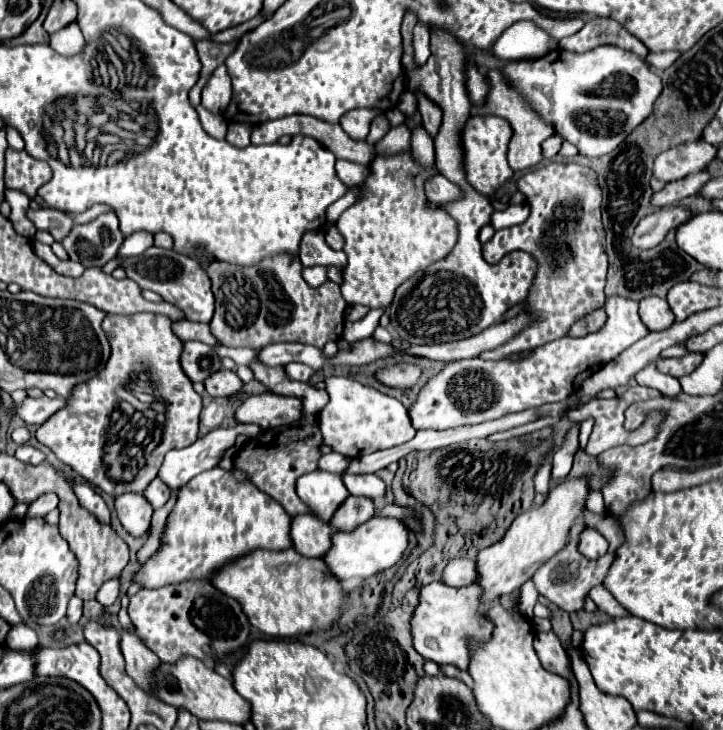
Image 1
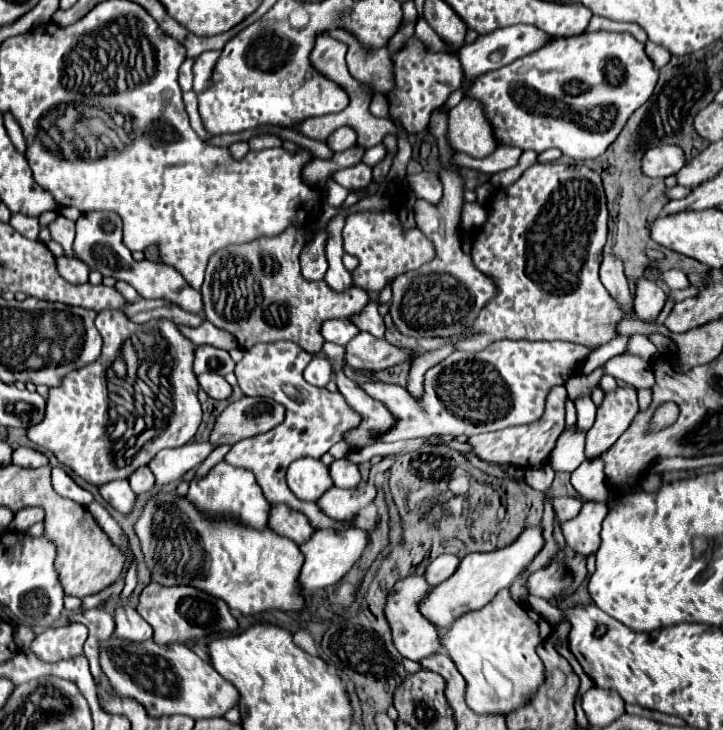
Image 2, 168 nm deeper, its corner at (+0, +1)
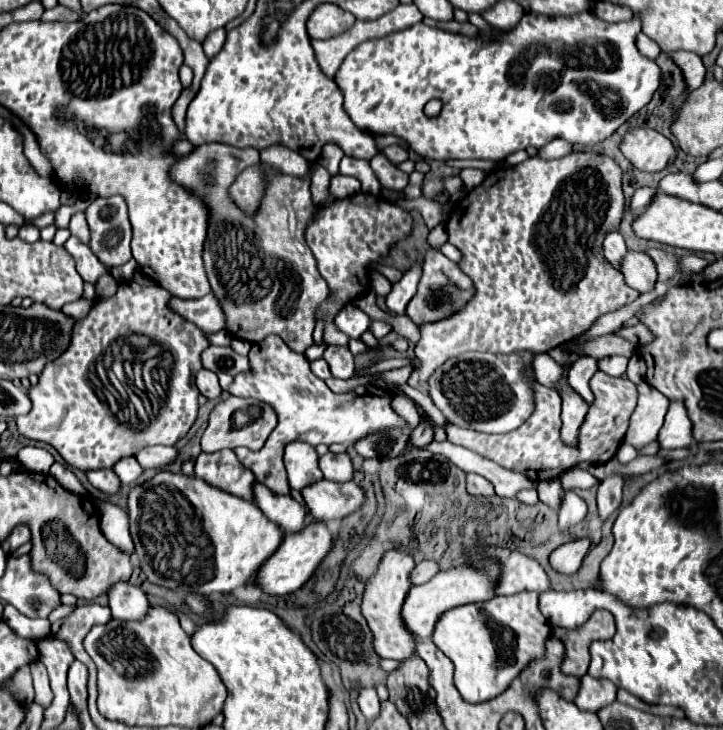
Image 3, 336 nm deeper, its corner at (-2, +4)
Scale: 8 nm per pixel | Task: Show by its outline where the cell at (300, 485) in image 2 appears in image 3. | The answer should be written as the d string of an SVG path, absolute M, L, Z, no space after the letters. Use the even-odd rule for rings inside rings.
M306 442L288 444L284 452L284 464L292 490L300 492L302 488L322 480L322 470L318 468L318 454Z

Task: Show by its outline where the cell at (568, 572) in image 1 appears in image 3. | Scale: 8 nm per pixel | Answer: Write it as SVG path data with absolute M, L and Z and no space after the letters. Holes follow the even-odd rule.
M488 548L480 556L492 556L504 564L502 578L498 582L498 594L516 594L522 590L546 592L550 590L550 578L538 560L520 552L508 552L506 548Z

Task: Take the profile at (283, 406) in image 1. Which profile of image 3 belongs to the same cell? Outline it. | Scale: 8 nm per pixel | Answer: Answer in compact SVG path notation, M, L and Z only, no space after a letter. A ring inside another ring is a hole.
M230 396L222 400L210 414L208 428L202 434L202 450L204 452L218 452L222 448L236 448L236 446L246 446L250 450L260 450L270 436L270 432L276 428L278 416L270 404L266 406L260 400L254 398L236 398Z

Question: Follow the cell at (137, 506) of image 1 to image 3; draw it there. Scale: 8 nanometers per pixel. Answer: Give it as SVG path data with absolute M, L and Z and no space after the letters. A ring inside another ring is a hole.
M92 470L86 476L94 488L98 488L108 496L114 496L120 492L120 480L114 470Z

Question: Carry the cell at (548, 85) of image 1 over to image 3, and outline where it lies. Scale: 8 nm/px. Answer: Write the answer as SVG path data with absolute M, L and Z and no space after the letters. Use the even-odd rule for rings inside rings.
M582 12L576 16L556 16L556 18L548 18L548 16L536 16L536 14L524 14L524 18L520 20L520 24L514 30L506 30L502 34L500 40L484 40L482 36L476 38L466 38L460 34L452 34L452 32L444 32L438 28L430 28L426 24L416 24L412 28L388 34L384 38L378 40L368 40L362 42L356 50L352 50L346 60L342 62L338 74L336 74L336 84L344 94L344 110L348 112L348 116L352 118L352 122L370 132L370 134L396 134L400 138L404 138L412 150L416 150L422 156L428 156L432 160L450 160L450 158L476 158L476 160L492 160L492 162L500 162L504 160L508 154L518 152L518 150L526 150L528 146L534 148L542 148L548 142L562 138L566 142L570 142L572 146L592 146L598 142L604 142L606 138L610 138L632 114L636 114L640 108L644 108L652 94L658 90L660 86L660 68L654 60L642 56L636 48L636 36L640 32L640 18L634 16L630 22L616 22L616 24L608 24L604 20L600 20L598 16L594 16L594 12ZM432 98L440 98L442 100L442 112L438 118L428 118L424 116L424 104Z

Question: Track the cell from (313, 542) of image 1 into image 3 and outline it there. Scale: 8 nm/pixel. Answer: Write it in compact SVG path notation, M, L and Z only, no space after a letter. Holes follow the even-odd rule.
M254 484L254 498L258 508L264 512L264 516L280 526L282 532L298 532L306 526L306 512L300 502L296 502L292 496L282 496L276 492L270 492L262 484Z

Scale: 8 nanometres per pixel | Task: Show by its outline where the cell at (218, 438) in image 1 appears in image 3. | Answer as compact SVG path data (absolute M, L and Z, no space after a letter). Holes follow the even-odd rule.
M148 446L136 454L136 460L146 470L164 470L168 464L176 462L176 458L178 458L178 450L174 446L172 448Z

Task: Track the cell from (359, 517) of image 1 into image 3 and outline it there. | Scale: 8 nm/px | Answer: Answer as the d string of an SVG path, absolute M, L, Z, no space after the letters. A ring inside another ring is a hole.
M320 480L316 484L310 484L302 490L302 496L310 508L310 514L320 522L344 518L356 512L366 500L364 488L356 482L340 484L332 480Z

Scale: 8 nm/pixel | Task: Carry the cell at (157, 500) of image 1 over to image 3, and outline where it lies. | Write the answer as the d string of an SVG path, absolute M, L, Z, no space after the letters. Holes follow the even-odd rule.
M134 456L122 458L120 462L116 462L116 466L112 470L118 474L122 484L134 484L142 476L142 472L144 472L142 466L138 464L138 460L134 460Z

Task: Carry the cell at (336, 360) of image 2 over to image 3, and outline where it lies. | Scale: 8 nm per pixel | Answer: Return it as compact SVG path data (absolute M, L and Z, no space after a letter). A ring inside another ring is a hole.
M328 346L324 352L324 360L328 362L334 378L346 380L355 373L354 356L348 346Z

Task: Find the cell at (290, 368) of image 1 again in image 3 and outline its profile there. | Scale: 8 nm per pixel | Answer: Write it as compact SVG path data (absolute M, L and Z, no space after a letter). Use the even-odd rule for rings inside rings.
M324 358L314 360L314 362L310 364L310 368L312 368L314 376L318 376L320 380L328 380L328 378L332 376L332 374L330 374L330 368L328 368L328 364L326 364L326 360L324 360Z

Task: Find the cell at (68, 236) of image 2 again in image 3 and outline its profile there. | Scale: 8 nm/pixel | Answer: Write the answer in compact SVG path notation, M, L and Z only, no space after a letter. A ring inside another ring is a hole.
M70 236L64 244L66 252L74 258L76 262L76 268L78 268L78 274L86 280L86 282L92 282L96 284L96 280L102 276L102 274L108 274L108 270L98 262L98 258L92 254L92 250L80 242L76 236Z

